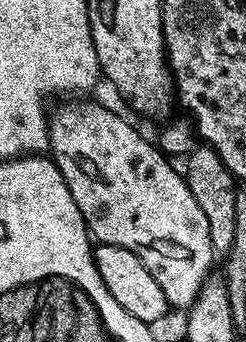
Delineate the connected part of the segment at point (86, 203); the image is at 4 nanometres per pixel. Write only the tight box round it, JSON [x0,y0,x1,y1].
[48,100,215,308]

